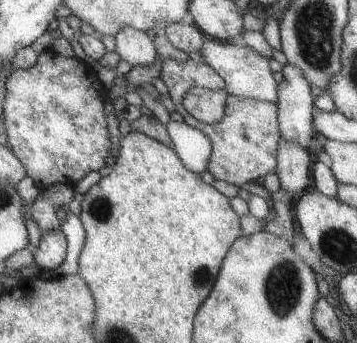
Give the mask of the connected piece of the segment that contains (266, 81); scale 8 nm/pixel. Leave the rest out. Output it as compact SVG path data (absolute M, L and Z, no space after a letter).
M205 40L199 52L205 62L226 81L224 91L229 95L243 97L244 99L255 99L270 101L276 104L277 82L273 78L273 71L269 67L269 58L261 56L251 47L228 44L220 40Z

